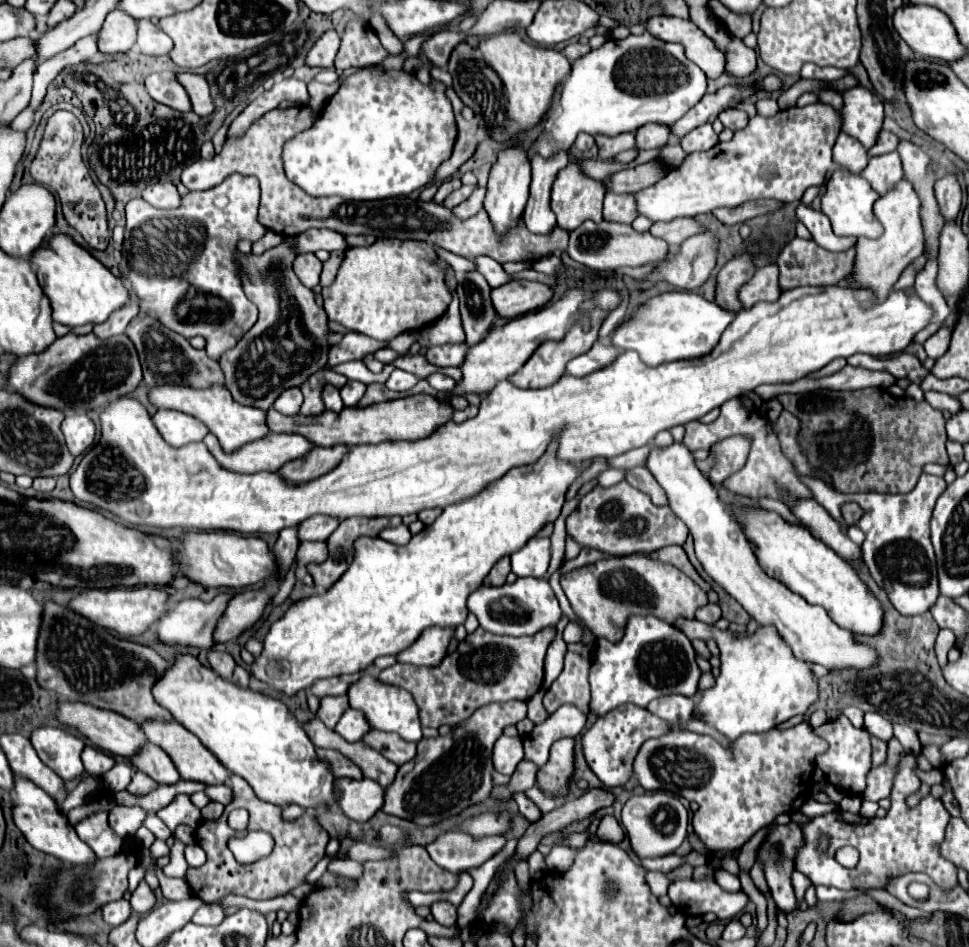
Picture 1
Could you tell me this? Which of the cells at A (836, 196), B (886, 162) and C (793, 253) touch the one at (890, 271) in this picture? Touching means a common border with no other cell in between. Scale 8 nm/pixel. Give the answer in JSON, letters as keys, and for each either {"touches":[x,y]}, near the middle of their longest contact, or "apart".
{"A":{"touches":[877,219]},"B":{"touches":[890,185]},"C":{"touches":[854,262]}}

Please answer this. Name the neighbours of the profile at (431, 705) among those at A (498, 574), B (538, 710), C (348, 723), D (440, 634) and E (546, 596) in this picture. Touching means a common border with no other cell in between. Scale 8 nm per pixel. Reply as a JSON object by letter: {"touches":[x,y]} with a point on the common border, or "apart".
{"A":"apart","B":{"touches":[534,694]},"C":"apart","D":{"touches":[423,665]},"E":{"touches":[514,635]}}

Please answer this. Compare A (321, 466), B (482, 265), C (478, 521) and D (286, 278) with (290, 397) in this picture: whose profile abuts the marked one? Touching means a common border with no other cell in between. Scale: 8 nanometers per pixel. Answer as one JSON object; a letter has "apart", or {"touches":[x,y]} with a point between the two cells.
{"A":"apart","B":"apart","C":"apart","D":{"touches":[281,393]}}

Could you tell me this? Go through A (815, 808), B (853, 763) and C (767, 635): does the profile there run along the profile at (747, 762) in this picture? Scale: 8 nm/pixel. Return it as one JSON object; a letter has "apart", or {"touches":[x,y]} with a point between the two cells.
{"A":{"touches":[804,801]},"B":{"touches":[822,740]},"C":{"touches":[753,732]}}

